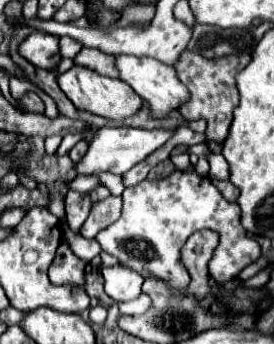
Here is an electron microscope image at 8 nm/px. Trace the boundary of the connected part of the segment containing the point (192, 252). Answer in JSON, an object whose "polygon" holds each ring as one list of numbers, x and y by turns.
{"polygon":[[201,229,199,233,193,233,187,243,183,245,183,263,191,273,191,283,185,289,187,293,193,293,199,297,203,297,205,293,209,293,211,289,207,287,207,265,213,257,213,249,219,245,219,235,215,231,209,229]]}

